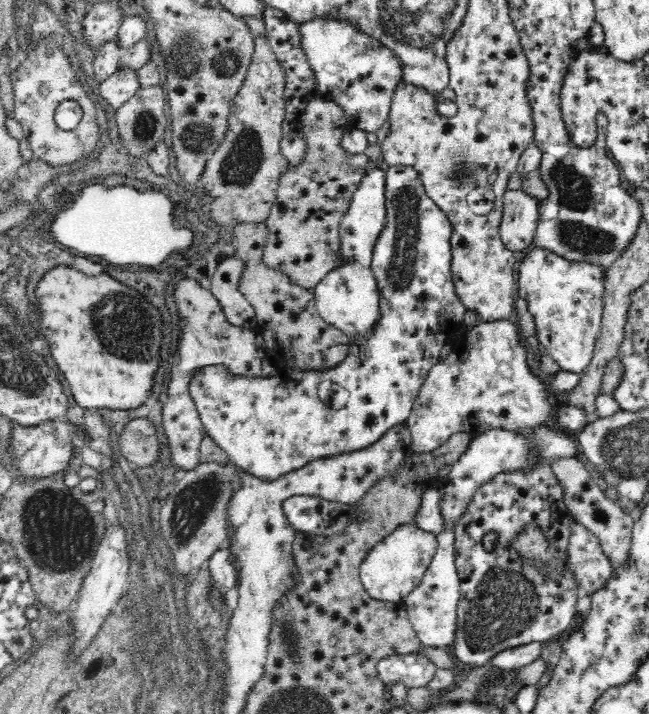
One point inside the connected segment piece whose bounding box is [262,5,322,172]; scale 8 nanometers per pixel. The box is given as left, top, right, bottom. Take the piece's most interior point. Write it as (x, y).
(300, 83)

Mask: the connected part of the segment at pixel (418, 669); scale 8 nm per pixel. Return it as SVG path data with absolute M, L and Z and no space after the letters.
M421 653L398 654L379 663L377 677L390 696L390 688L396 684L404 684L407 690L426 686L434 678L436 669L436 665Z

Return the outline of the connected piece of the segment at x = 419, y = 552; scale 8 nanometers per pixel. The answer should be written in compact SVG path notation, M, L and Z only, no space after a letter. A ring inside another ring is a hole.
M405 524L389 534L375 549L372 549L360 567L360 575L368 594L386 602L401 602L420 585L428 567L438 552L437 535L416 526Z

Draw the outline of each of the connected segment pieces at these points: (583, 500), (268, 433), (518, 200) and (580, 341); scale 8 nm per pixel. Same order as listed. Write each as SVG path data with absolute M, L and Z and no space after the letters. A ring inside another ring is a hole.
M579 457L562 458L551 464L550 468L563 483L564 500L575 521L600 539L601 548L612 559L616 567L620 562L624 562L633 535L632 516L628 511L624 512L618 501L606 496L604 481L594 478L592 472L584 466Z
M389 166L386 170L386 206L388 213L388 222L383 228L382 234L379 236L376 243L376 250L374 250L374 260L372 262L373 275L379 279L379 287L382 294L382 309L383 318L379 322L378 329L375 330L374 336L367 338L367 340L353 341L352 350L346 357L344 362L341 362L335 369L330 372L318 373L302 373L300 371L286 370L286 374L279 374L276 371L276 376L270 376L270 378L262 377L241 377L239 374L232 374L225 365L208 365L202 368L196 369L189 382L189 391L192 398L195 400L195 405L202 421L206 436L210 436L214 440L214 444L219 446L226 454L228 454L229 460L234 463L238 468L256 476L261 481L273 481L277 478L283 477L285 474L297 471L304 468L309 462L318 461L326 457L335 457L344 453L351 453L357 450L361 450L370 446L374 442L378 442L386 432L396 425L404 424L410 417L413 405L416 398L419 397L422 385L428 376L429 370L438 364L440 356L442 356L442 348L448 344L446 336L454 330L458 330L458 326L462 324L464 320L464 314L466 314L467 303L459 297L458 290L455 287L455 279L452 274L452 260L454 260L454 248L452 248L452 235L454 227L451 219L447 215L446 210L436 204L436 201L432 200L425 191L425 186L421 182L420 174L412 166ZM324 380L330 380L330 382L336 382L346 388L350 392L349 399L345 407L336 410L327 406L320 396L318 396L318 386L320 382Z
M521 188L506 191L503 201L501 237L510 250L520 253L535 240L541 217L540 199Z
M538 243L521 255L519 296L528 299L529 312L535 317L539 342L562 370L582 372L592 364L595 344L601 331L608 267L568 256Z

